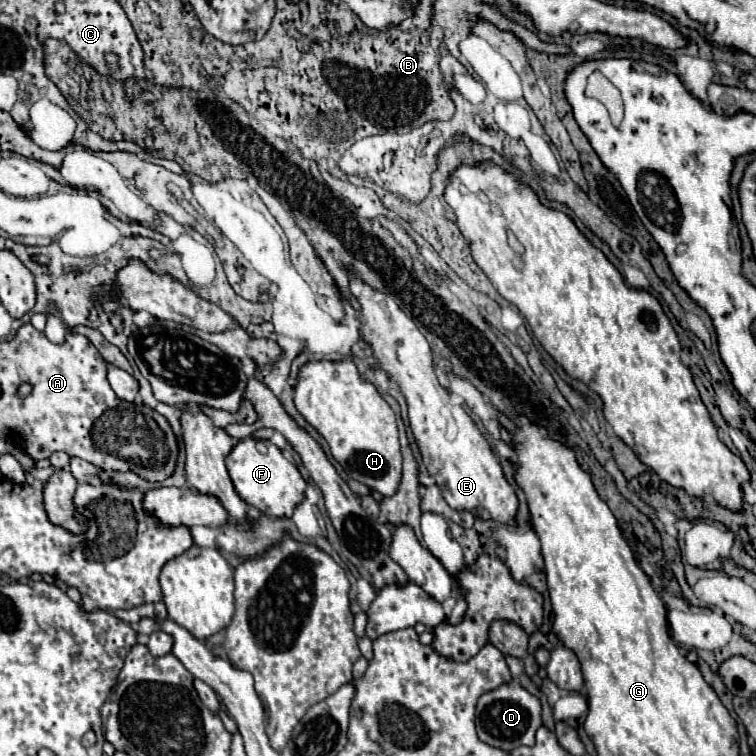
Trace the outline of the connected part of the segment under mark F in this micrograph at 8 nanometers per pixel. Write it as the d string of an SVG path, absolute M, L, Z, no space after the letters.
M249 436L245 440L239 440L237 446L231 450L231 454L227 456L227 470L229 470L229 476L231 476L239 496L263 514L293 516L295 506L303 500L307 482L303 480L303 476L299 474L295 464L289 462L283 456L283 452L269 440L267 440L267 454L261 454L257 450L255 438Z

